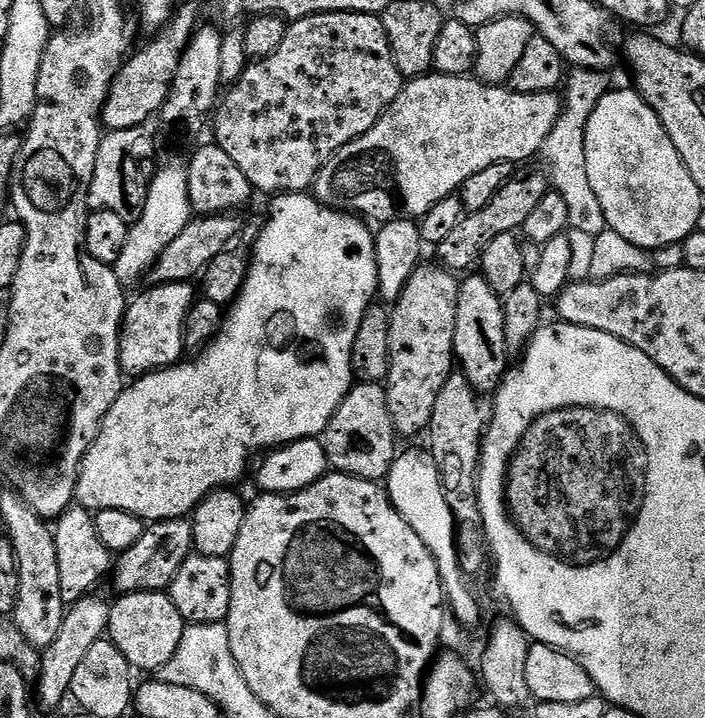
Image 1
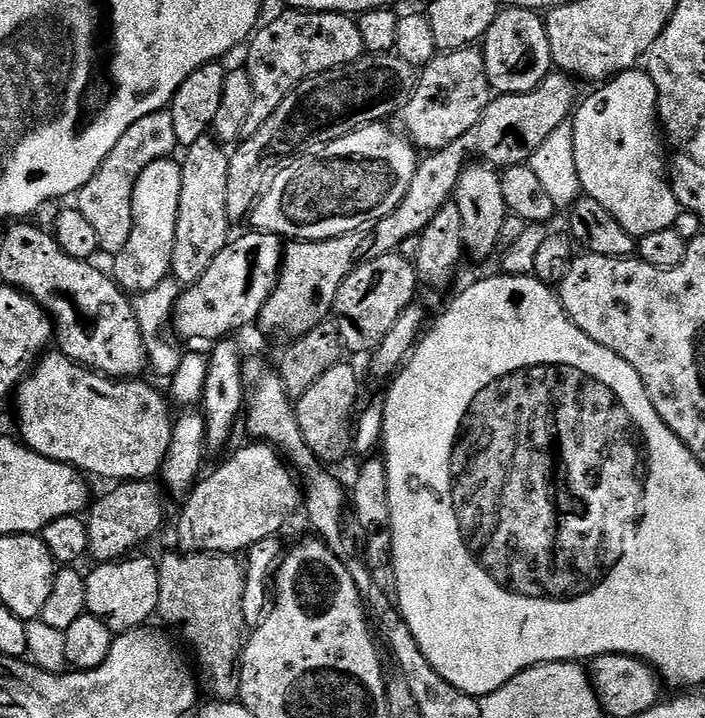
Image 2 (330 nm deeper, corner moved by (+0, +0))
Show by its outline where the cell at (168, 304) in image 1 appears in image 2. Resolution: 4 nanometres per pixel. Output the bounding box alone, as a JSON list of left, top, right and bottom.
[170,230,282,342]

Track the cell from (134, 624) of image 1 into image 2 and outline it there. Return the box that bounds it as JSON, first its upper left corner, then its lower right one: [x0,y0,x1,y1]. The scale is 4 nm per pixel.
[86,555,160,634]

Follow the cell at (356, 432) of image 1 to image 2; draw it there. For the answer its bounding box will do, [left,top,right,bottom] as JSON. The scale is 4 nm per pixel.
[295,362,360,462]

